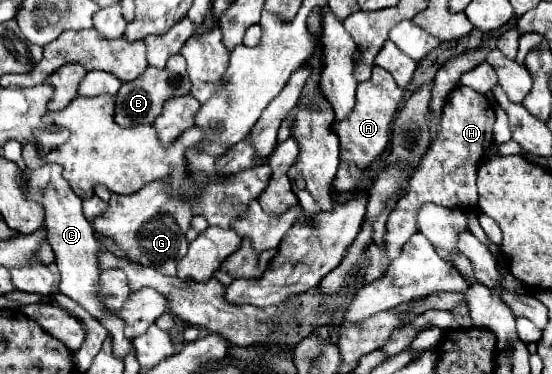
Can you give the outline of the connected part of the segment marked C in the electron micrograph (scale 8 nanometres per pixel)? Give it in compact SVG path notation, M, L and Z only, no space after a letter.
M44 164L36 170L30 170L30 168L20 170L20 178L22 178L26 196L44 208L44 228L48 232L48 242L54 248L56 264L62 274L56 290L60 294L66 294L74 302L78 302L84 310L88 310L110 332L114 342L114 354L118 358L124 358L130 352L132 342L124 338L124 322L118 320L116 314L112 314L108 308L104 308L104 304L100 304L100 298L96 292L96 284L100 278L100 266L96 258L98 242L94 238L92 224L82 214L82 198L76 196L70 184L64 180L60 164Z

